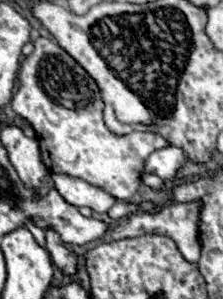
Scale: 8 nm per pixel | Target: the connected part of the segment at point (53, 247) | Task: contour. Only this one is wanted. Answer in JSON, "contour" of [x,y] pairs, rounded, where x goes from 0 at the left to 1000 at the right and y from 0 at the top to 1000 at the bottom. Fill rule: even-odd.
{"contour":[[[206,773],[206,806],[215,806],[215,813],[206,813],[206,839],[224,846],[233,880],[242,880],[287,920],[341,926],[341,913],[350,913],[350,853],[341,853],[314,826],[278,819],[260,779],[242,779],[242,773]]]}

